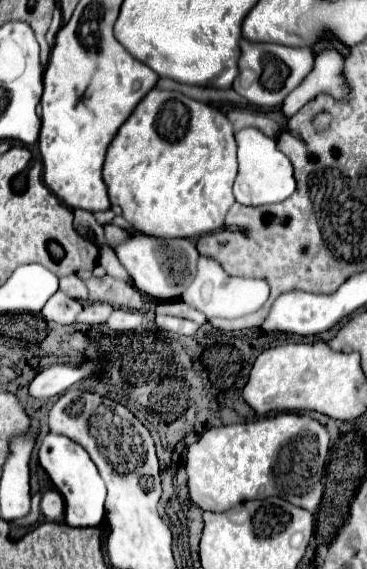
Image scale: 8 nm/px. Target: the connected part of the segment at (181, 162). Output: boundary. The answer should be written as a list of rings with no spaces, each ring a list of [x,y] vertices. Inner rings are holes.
[[[151,89],[143,101],[135,107],[135,111],[131,113],[131,117],[121,125],[121,129],[117,131],[115,139],[111,141],[109,149],[107,149],[107,157],[105,157],[105,165],[103,165],[103,181],[109,189],[109,199],[111,205],[119,205],[123,209],[123,217],[133,225],[135,231],[145,233],[145,235],[153,235],[153,237],[163,237],[163,239],[171,239],[171,237],[199,237],[211,231],[217,231],[223,227],[225,223],[225,215],[229,211],[229,207],[235,203],[233,197],[233,181],[237,175],[237,143],[235,143],[235,131],[231,121],[219,111],[213,109],[207,103],[195,101],[179,91],[161,91],[161,89]]]

